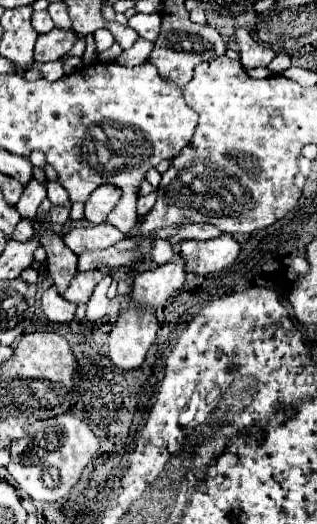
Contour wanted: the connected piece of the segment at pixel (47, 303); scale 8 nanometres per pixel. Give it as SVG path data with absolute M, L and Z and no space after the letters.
M52 286L42 294L42 310L46 314L46 318L54 324L66 324L74 320L74 312L76 306L72 306L72 302L64 300L58 290Z

